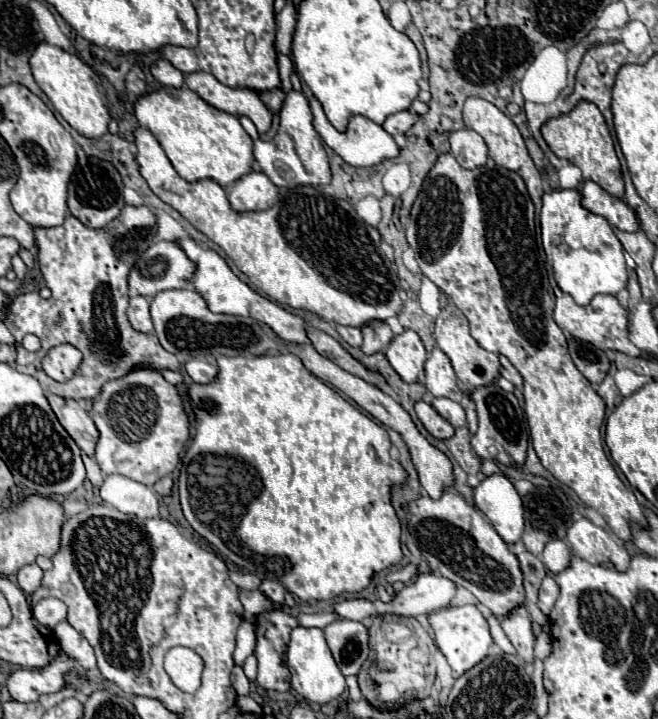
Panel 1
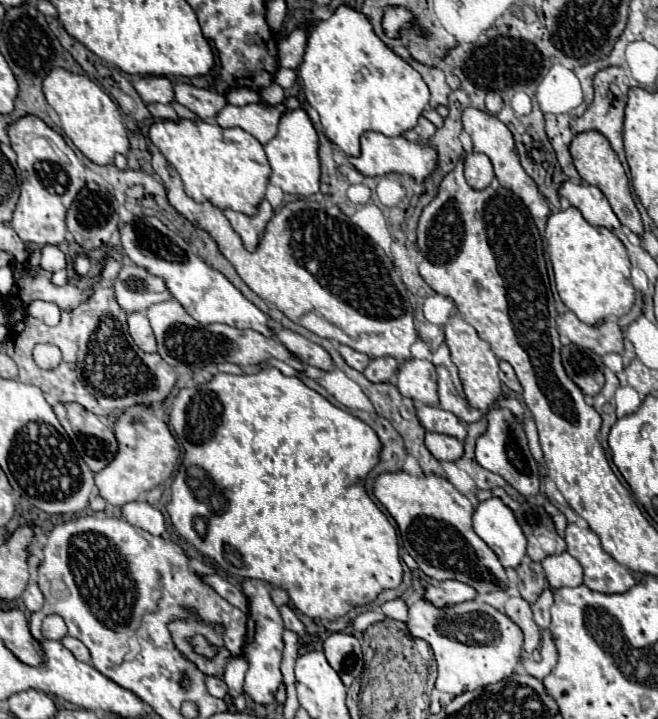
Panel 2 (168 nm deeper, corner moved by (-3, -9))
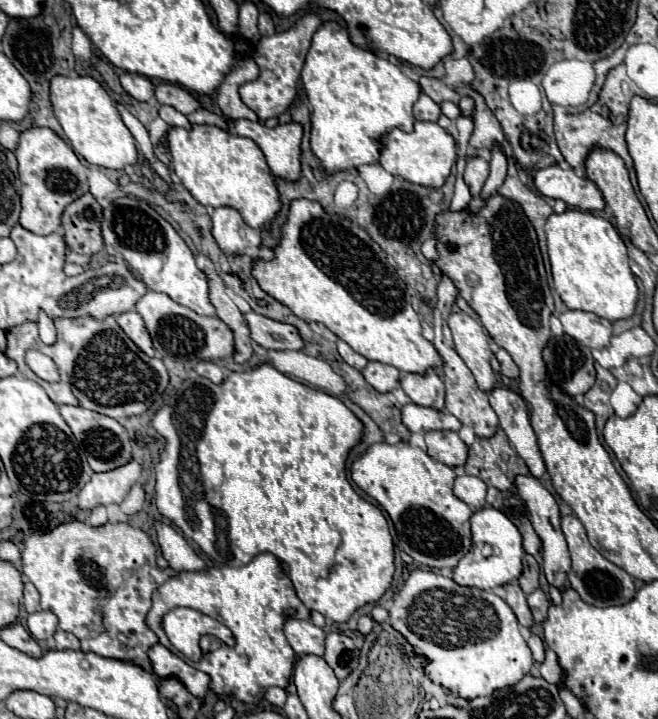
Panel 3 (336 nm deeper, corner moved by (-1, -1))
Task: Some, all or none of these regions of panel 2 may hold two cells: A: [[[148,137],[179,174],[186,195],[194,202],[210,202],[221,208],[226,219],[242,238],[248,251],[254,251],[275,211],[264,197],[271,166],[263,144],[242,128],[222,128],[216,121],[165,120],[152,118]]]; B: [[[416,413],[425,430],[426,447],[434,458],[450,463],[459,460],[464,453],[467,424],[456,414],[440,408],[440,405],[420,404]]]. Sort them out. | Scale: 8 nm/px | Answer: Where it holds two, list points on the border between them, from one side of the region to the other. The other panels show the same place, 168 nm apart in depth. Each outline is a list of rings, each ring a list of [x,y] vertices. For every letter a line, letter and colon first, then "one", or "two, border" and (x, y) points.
A: two, border (264, 198), (257, 205), (253, 214), (243, 213), (230, 207), (223, 211)
B: two, border (425, 431), (431, 430), (446, 433), (462, 442)

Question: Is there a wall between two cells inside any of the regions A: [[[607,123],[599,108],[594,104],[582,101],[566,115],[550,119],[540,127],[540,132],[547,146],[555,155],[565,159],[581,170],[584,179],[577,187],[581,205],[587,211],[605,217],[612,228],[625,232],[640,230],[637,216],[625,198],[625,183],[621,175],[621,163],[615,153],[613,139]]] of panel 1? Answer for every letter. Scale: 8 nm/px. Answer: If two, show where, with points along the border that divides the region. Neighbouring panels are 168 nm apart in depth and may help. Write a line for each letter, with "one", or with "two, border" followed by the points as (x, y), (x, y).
A: two, border (584, 180), (593, 180), (612, 196), (623, 200)

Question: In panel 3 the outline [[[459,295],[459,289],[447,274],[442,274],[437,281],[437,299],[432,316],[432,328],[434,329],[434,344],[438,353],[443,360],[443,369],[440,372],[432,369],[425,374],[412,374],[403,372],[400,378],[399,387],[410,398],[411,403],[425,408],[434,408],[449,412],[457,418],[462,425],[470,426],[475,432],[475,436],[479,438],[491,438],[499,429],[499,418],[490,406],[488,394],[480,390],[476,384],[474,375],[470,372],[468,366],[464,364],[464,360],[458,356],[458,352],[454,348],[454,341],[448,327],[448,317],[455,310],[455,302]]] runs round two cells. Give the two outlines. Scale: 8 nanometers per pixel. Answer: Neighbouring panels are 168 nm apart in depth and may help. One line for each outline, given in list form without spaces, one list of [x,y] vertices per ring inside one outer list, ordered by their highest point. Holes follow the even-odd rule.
[[[442,274],[437,281],[437,299],[432,316],[432,328],[434,329],[434,344],[443,360],[442,379],[445,384],[445,412],[449,412],[457,418],[462,425],[470,426],[479,438],[491,438],[499,429],[499,418],[490,406],[488,394],[480,390],[476,384],[474,375],[470,372],[464,360],[458,356],[454,348],[454,341],[448,327],[448,317],[455,310],[455,302],[459,295],[459,289],[447,274]]]
[[[431,369],[425,376],[403,372],[399,387],[411,403],[445,411],[445,384],[440,372]]]

